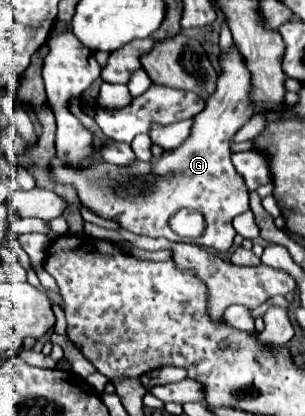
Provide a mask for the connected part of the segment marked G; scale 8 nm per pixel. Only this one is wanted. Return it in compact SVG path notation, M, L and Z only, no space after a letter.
M236 48L220 58L222 74L218 78L216 92L208 98L206 110L194 118L194 128L190 138L178 148L164 150L160 158L152 162L132 164L130 168L120 168L108 162L90 162L86 168L66 168L56 158L52 160L50 174L60 184L74 184L80 202L102 218L116 220L122 228L152 236L168 238L174 242L186 242L176 232L172 232L168 220L180 208L198 210L206 220L206 230L200 238L190 240L204 248L226 252L232 246L236 230L232 228L234 216L248 210L248 190L242 176L232 166L230 142L234 134L250 120L250 72L246 70L244 58Z

